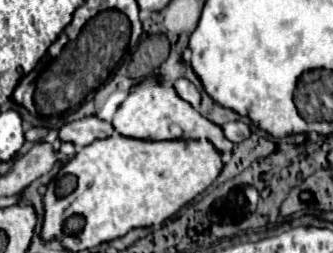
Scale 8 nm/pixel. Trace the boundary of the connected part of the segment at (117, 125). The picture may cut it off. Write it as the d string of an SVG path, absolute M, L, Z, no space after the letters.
M154 78L142 80L134 92L122 102L118 112L114 114L112 126L118 134L126 138L140 138L140 140L208 140L214 148L222 154L232 150L232 142L222 134L222 128L206 120L200 112L196 112L186 100L182 100L174 88L162 88Z

